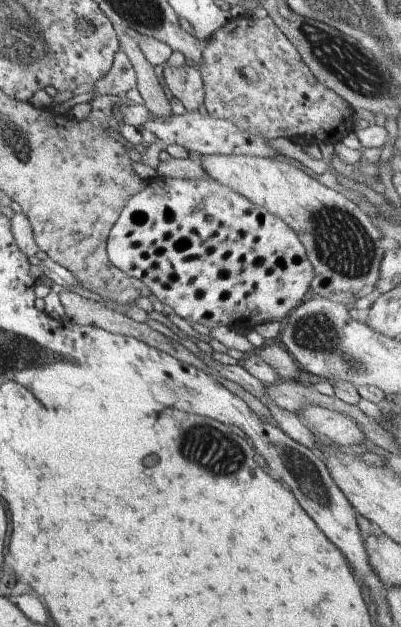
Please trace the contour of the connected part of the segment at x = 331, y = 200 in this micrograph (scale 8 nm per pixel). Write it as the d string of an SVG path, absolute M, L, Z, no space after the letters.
M203 155L199 162L211 179L268 210L297 233L314 268L310 284L313 292L344 305L352 305L363 296L376 295L375 288L384 256L380 241L382 234L365 210L351 199L325 187L283 158Z

